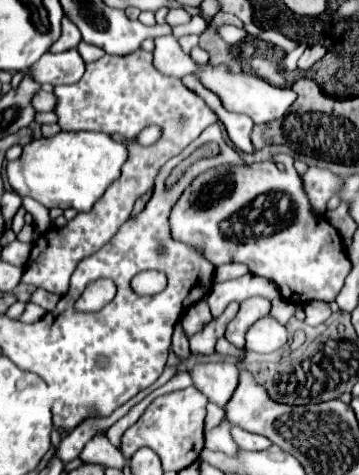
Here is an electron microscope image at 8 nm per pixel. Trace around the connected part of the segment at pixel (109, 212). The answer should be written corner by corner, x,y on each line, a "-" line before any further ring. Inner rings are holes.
136,51
128,57
104,55
102,59
86,65
86,73
78,83
56,87
54,93
58,97
56,115
62,131
120,133
130,139
130,157
124,163
120,179
106,189
104,197
100,197
92,211
78,213
66,227
52,227
34,241
30,257
24,265
22,283
32,283
34,287
42,287
48,293
62,297
68,291
70,275
80,259
92,255
92,251
98,251
114,237
118,227
130,217
134,201
142,193
152,191
154,177
160,167
174,155
182,153
184,147
188,147
204,131
204,127
216,123
218,117
196,93
184,87
180,79
162,75
152,63
152,53
146,51
-
148,125
162,127
162,137
152,147
140,147
132,139
136,139
136,135

